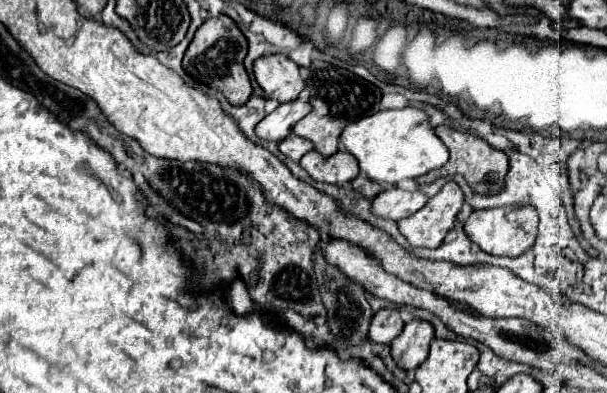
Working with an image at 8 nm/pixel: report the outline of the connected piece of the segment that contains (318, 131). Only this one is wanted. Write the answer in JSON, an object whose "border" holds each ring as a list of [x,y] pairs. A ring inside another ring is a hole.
{"border":[[[315,60],[309,70],[313,72],[313,76],[307,78],[307,88],[311,92],[309,104],[313,110],[293,126],[293,132],[301,138],[311,140],[315,144],[315,150],[323,156],[331,156],[339,150],[339,134],[347,124],[379,112],[381,90],[375,84],[357,78],[349,70],[337,70],[333,64],[321,60]]]}

